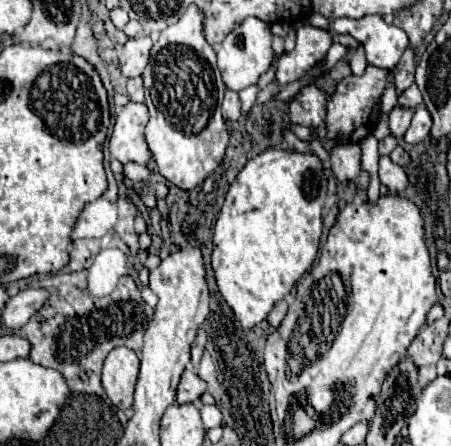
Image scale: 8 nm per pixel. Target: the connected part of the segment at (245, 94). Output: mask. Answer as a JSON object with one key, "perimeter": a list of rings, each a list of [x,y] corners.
{"perimeter":[[[249,86],[249,88],[245,88],[245,90],[241,90],[241,92],[239,92],[241,102],[243,102],[243,112],[249,112],[249,110],[251,110],[251,106],[255,104],[257,92],[259,92],[259,88],[257,88],[257,86]]]}

